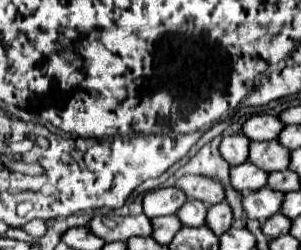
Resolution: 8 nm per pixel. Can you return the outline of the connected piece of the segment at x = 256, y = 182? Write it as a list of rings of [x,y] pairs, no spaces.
[[[249,161],[237,167],[231,167],[229,177],[231,177],[231,187],[239,193],[257,191],[267,183],[267,173],[259,173],[259,169],[255,169],[255,165],[251,165]]]

